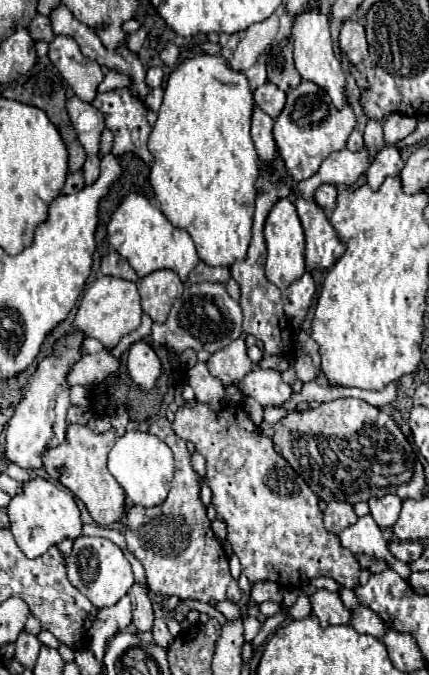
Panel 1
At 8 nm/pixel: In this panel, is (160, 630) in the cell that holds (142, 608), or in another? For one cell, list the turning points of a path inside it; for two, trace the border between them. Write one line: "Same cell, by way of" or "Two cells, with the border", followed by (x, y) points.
Two cells, with the border (152, 632), (156, 614)

